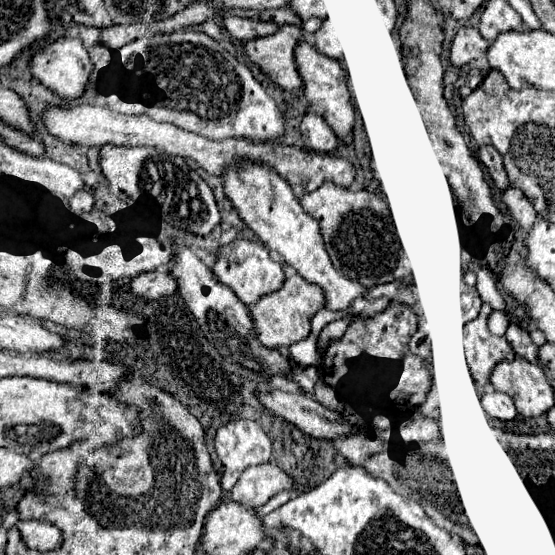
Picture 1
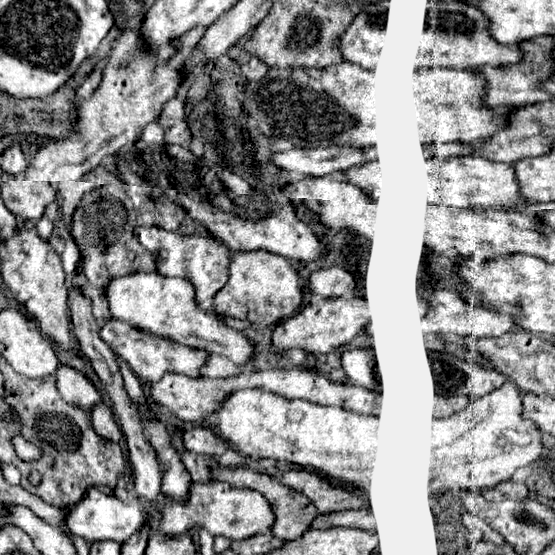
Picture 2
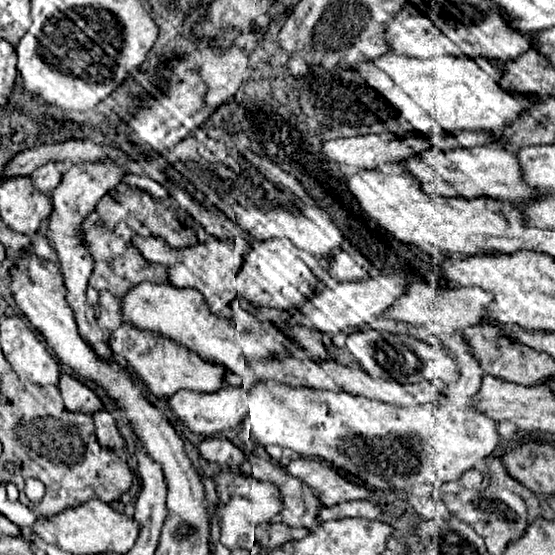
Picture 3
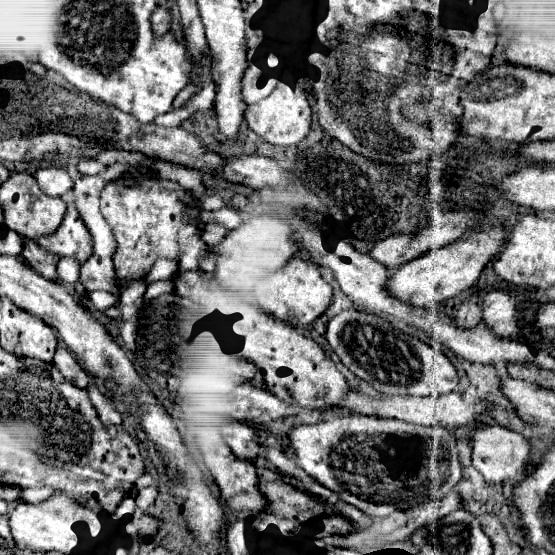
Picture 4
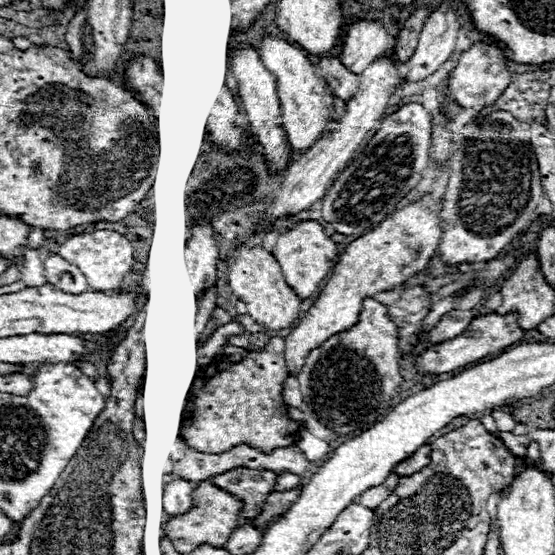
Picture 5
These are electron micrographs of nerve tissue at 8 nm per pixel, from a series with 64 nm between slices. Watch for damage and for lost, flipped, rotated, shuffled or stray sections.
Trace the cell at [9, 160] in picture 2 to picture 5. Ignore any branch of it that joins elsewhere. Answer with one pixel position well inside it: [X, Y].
[177, 499]

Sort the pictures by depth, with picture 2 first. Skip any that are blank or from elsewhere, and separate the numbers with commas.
2, 3, 1, 4, 5

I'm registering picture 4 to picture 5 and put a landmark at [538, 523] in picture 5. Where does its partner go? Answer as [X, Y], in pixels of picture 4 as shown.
[48, 539]

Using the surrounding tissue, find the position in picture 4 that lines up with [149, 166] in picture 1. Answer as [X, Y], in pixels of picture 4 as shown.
[407, 376]

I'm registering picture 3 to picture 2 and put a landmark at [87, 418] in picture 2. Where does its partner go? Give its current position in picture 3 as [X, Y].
[92, 429]

